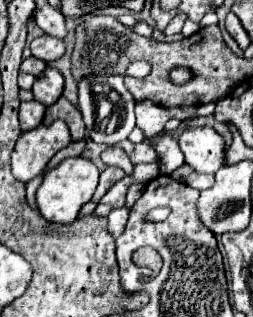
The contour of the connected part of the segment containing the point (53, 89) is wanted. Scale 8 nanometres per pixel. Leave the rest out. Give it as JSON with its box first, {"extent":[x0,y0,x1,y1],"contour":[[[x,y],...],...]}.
{"extent":[32,68,64,106],"contour":[[[46,68],[34,82],[32,92],[34,92],[34,100],[42,102],[44,106],[52,106],[60,96],[62,96],[62,88],[64,88],[64,78],[56,68]]]}

